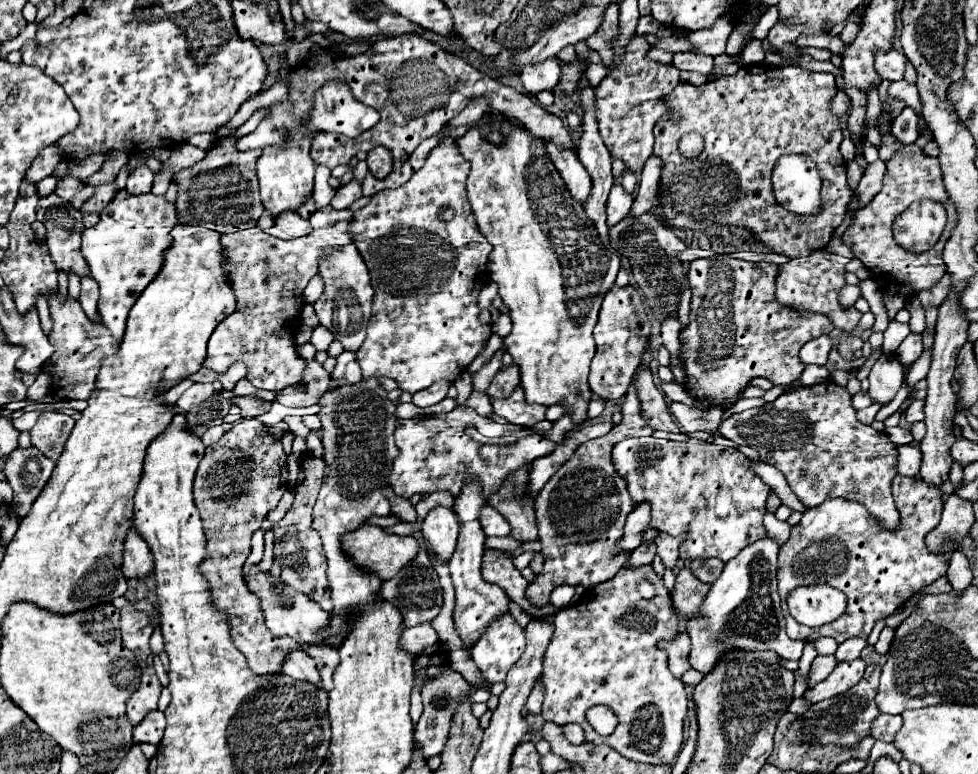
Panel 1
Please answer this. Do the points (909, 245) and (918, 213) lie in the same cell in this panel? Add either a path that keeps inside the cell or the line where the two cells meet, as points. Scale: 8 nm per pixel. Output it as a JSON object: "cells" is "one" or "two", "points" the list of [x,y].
{"cells":"one","points":[[914,228]]}

